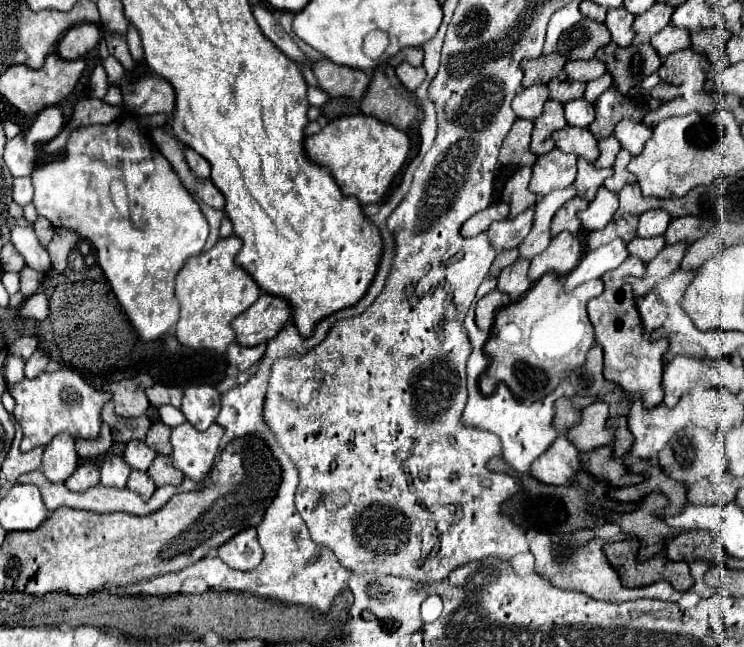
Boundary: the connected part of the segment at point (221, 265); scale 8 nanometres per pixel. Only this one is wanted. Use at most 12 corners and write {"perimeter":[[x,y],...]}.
{"perimeter":[[236,235],[176,277],[184,347],[224,353],[230,321],[260,297]]}

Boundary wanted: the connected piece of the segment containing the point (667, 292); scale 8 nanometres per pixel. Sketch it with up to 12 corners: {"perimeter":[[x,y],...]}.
{"perimeter":[[678,269],[656,285],[664,303],[684,297],[696,271]]}

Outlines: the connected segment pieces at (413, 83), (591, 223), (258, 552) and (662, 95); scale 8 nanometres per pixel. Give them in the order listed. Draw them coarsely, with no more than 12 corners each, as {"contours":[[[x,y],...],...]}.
{"contours":[[[400,63],[396,75],[408,91],[424,81],[424,67]],[[600,187],[588,209],[582,227],[604,229],[618,211],[618,195]],[[256,529],[242,531],[218,549],[228,567],[248,571],[264,553]],[[658,83],[650,93],[662,101],[680,95],[676,85]]]}

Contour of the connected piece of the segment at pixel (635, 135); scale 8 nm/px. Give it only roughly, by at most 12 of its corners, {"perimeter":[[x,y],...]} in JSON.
{"perimeter":[[620,121],[614,137],[632,155],[642,151],[652,127]]}

